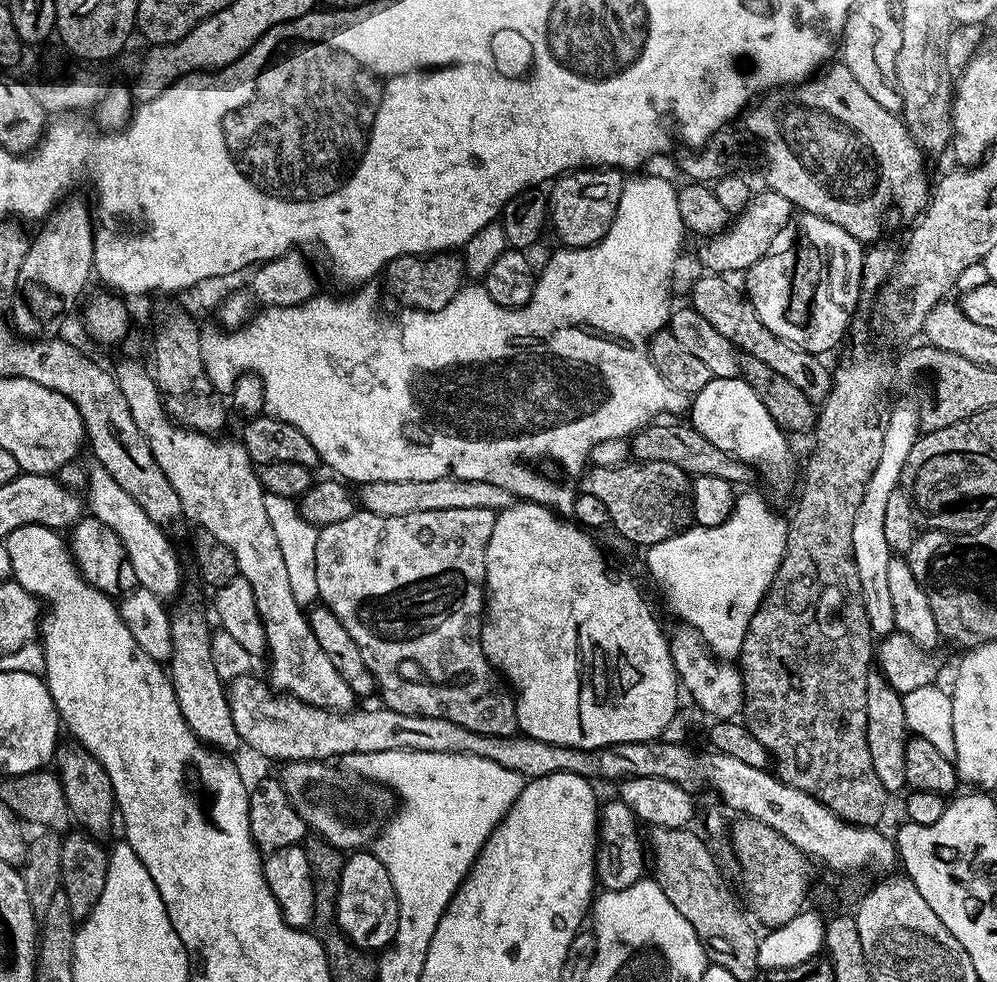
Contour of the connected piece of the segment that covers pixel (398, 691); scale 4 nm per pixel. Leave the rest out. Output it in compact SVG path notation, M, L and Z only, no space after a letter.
M357 510L350 518L320 529L318 550L314 554L314 566L318 570L319 603L325 608L331 608L338 622L346 626L346 634L350 634L350 638L354 638L354 642L362 650L362 658L376 679L378 696L384 699L381 700L383 707L398 710L398 714L444 718L446 722L456 722L458 726L466 726L466 730L474 730L478 734L517 735L516 701L513 693L486 658L480 641L480 628L484 625L486 611L486 546L490 542L495 521L496 513L490 510L422 510L415 514L402 514L402 518L382 518L382 514Z

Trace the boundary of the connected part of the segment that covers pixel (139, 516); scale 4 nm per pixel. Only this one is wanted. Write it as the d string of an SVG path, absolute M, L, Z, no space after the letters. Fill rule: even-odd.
M92 466L88 472L88 496L86 492L86 508L91 515L98 518L98 522L106 522L118 538L122 538L122 546L130 558L130 566L134 566L134 574L139 587L150 590L159 600L171 601L171 596L180 592L180 583L184 580L184 572L180 569L180 556L176 548L164 537L165 529L156 524L118 482L114 482L105 468Z

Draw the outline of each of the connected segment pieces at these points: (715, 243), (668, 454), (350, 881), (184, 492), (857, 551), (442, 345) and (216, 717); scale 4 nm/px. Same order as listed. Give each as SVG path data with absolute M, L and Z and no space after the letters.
M771 190L757 191L748 203L747 208L731 221L729 227L717 234L699 241L701 269L712 274L732 274L728 272L747 273L760 259L768 255L772 239L788 224L788 219L794 215L792 203L782 194Z
M653 422L640 429L631 437L631 459L633 461L645 464L646 462L670 462L670 466L678 466L678 470L682 470L689 478L697 476L709 476L710 478L726 478L726 482L730 482L733 486L748 486L754 477L753 465L743 464L738 458L734 458L730 454L726 454L726 450L718 450L718 446L714 446L714 442L710 442L706 438L702 438L702 434L698 434L698 430L693 428L691 423L684 424L660 424L664 422Z
M356 850L345 859L342 874L338 882L336 894L336 925L339 926L348 941L356 948L365 950L383 950L391 945L398 930L398 898L394 894L394 882L390 882L390 874L386 866L376 857L375 851Z
M128 360L120 369L115 369L116 381L120 383L122 395L130 405L130 415L134 418L138 430L142 430L146 442L150 442L154 462L162 466L162 474L170 478L170 486L174 486L174 490L177 491L184 507L184 516L192 519L197 524L197 529L214 534L218 542L223 542L225 546L230 546L230 550L234 550L240 575L246 578L246 582L250 582L254 590L256 609L264 627L264 637L268 643L266 656L267 659L272 659L271 687L296 700L313 704L315 708L331 708L333 712L349 711L357 703L358 698L350 690L350 686L342 682L342 674L334 670L334 665L330 663L330 658L326 658L322 646L318 646L318 638L314 638L314 630L308 625L305 609L296 601L294 593L290 590L282 549L278 546L278 537L270 527L270 518L266 518L265 491L260 485L257 465L252 463L248 451L239 439L220 440L224 438L207 432L194 432L175 423L164 408L164 397L160 395L155 375L145 365L144 368L136 360Z
M893 407L888 414L888 421L886 422L886 435L882 438L882 458L878 458L878 466L874 466L874 474L870 474L870 482L866 482L866 490L862 494L862 503L858 505L858 514L854 514L854 558L856 559L856 565L858 566L858 578L860 579L860 593L864 596L864 605L866 606L866 618L870 622L872 627L872 635L876 638L883 638L890 635L895 627L896 623L894 622L894 606L890 602L890 585L888 581L888 575L886 570L890 566L890 562L894 558L894 553L886 542L886 529L883 525L886 523L886 501L890 499L890 494L894 494L901 487L900 476L904 473L904 467L906 466L906 458L910 458L910 450L914 446L914 442L921 435L922 429L920 426L920 413L915 407L912 408L896 408Z
M601 240L585 248L561 247L559 251L545 262L544 269L539 269L534 294L530 302L526 302L526 306L521 308L503 308L494 302L494 298L490 298L490 294L482 286L465 286L449 304L442 306L442 310L404 310L397 320L387 320L380 316L380 304L376 301L375 290L372 286L364 286L353 291L356 293L345 300L317 294L298 306L264 308L257 311L250 322L239 330L205 331L200 337L202 362L206 366L206 374L210 374L210 382L221 394L231 393L236 379L245 372L259 375L265 386L264 407L267 415L282 422L290 422L290 426L302 430L302 434L310 438L314 450L318 450L321 465L325 469L333 468L336 471L333 473L345 482L356 486L370 482L430 482L433 478L492 482L494 486L502 486L502 490L510 490L513 498L554 506L557 513L568 514L572 511L574 492L568 488L548 488L542 477L531 476L526 469L520 468L519 460L536 460L539 456L545 456L546 459L568 468L572 460L587 461L589 452L597 441L622 439L629 433L634 434L636 402L654 402L654 398L662 398L664 388L668 385L652 364L649 341L669 323L668 292L660 284L671 281L674 273L671 270L642 270L638 264L626 262L628 256L622 254L618 248L606 248Z
M184 604L172 617L172 658L170 661L170 679L174 686L174 694L178 698L178 710L182 710L182 718L190 730L209 748L217 749L225 754L232 754L235 748L241 747L238 730L234 730L234 718L230 718L230 702L226 691L226 681L218 678L218 669L214 667L214 658L210 658L210 638L213 625L208 625L208 616L196 604Z

